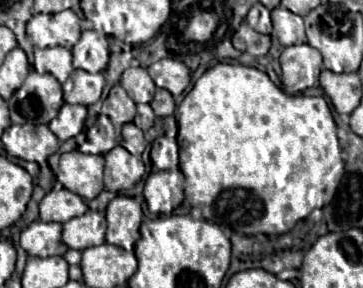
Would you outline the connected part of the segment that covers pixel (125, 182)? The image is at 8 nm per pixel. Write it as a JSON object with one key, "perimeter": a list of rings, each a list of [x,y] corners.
{"perimeter":[[[115,146],[105,154],[105,190],[119,192],[133,188],[145,174],[145,166],[139,156],[129,154],[123,146]]]}

